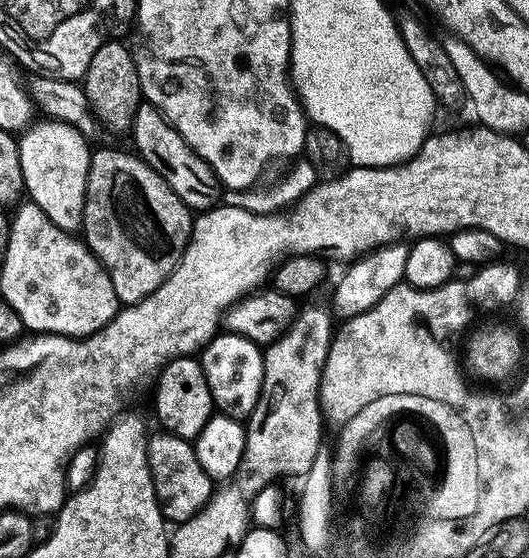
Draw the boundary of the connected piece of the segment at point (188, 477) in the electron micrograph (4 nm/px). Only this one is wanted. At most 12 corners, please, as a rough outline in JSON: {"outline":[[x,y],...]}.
{"outline":[[169,433],[146,441],[162,516],[188,521],[216,483],[191,440]]}

